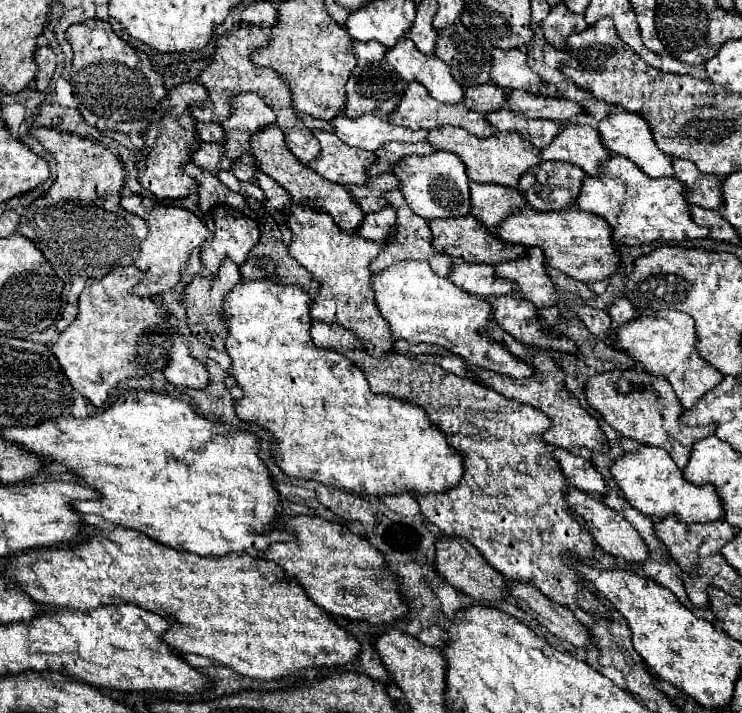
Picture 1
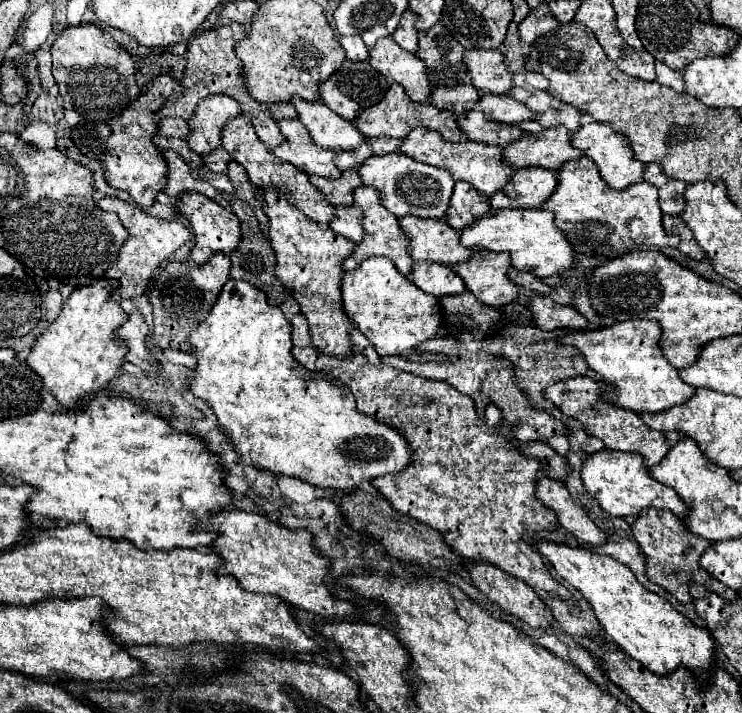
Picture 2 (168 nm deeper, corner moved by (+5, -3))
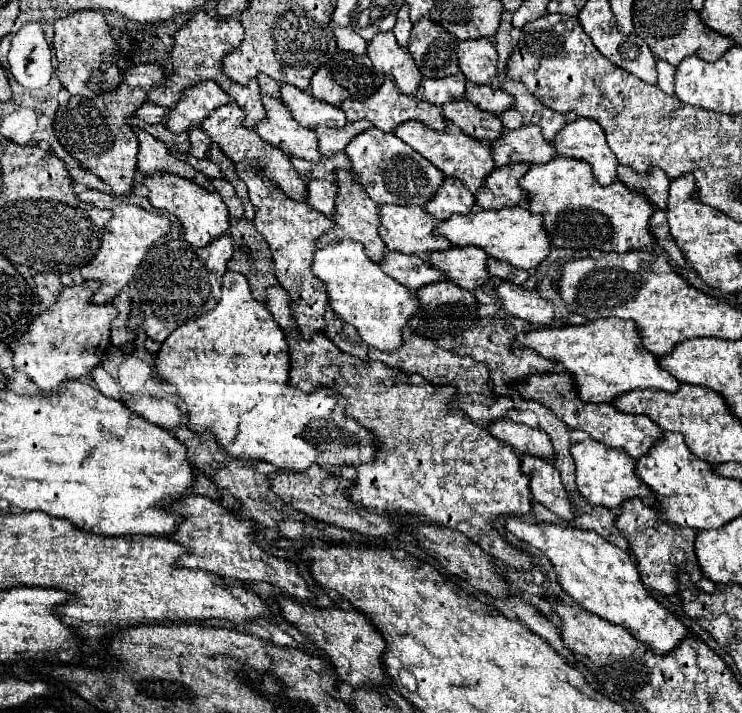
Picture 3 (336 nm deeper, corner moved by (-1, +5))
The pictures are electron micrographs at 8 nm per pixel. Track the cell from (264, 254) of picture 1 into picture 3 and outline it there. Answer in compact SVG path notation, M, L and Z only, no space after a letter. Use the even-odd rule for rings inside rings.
M216 178L216 180L212 180L212 184L214 184L216 192L224 198L224 204L226 204L226 208L228 208L228 218L230 218L228 234L232 236L232 242L234 242L234 254L232 254L232 258L230 258L230 262L228 262L228 270L246 276L254 298L256 298L258 302L264 302L264 298L266 298L266 288L272 286L272 284L278 284L278 280L276 280L276 276L274 276L274 262L272 262L268 244L266 244L266 240L256 232L254 222L252 222L252 220L246 220L246 216L244 216L244 206L242 206L242 202L238 200L238 196L234 194L234 188L230 186L230 182L226 182L224 178Z

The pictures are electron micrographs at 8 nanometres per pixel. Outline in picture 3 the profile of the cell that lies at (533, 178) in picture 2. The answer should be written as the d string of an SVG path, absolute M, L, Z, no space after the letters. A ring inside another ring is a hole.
M510 164L496 168L484 180L484 186L474 194L476 204L484 210L498 210L508 206L518 206L526 202L526 194L520 190L518 180L526 174L530 166Z

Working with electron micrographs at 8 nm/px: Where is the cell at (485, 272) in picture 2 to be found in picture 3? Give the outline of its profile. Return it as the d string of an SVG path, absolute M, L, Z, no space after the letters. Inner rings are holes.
M456 246L442 252L432 252L426 262L440 270L450 282L464 290L476 290L488 282L486 252L476 246Z

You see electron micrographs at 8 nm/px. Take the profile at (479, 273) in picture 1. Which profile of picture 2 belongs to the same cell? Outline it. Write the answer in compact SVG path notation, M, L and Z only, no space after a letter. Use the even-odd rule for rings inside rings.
M416 262L414 272L408 276L420 290L434 296L454 296L466 292L464 280L450 268L438 262Z

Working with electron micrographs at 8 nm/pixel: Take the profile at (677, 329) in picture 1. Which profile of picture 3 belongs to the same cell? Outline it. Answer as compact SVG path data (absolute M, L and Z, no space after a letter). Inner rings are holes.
M602 318L580 326L532 330L520 334L510 348L528 348L542 358L562 364L574 386L578 386L578 396L584 402L612 402L616 396L636 388L660 388L666 392L676 392L680 386L678 380L658 366L656 356L642 346L636 324L622 318Z

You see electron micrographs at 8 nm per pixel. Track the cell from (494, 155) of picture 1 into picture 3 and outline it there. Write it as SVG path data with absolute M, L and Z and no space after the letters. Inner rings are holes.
M408 120L402 122L394 134L406 142L412 150L416 150L418 154L422 154L428 162L432 162L440 172L444 172L444 176L456 176L458 180L462 180L464 186L468 186L470 192L476 192L484 178L494 170L494 162L492 162L492 152L490 152L490 144L488 142L480 142L474 140L466 134L454 134L454 126L446 126L446 130L442 132L434 132L430 128L426 128L422 122L416 120Z

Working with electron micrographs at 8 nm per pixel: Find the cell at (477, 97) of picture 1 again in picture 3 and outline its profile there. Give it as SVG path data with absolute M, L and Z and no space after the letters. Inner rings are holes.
M456 74L456 76L448 76L448 78L438 78L438 80L424 80L416 88L414 98L442 106L446 102L462 100L464 90L466 90L466 78L464 78L464 74Z

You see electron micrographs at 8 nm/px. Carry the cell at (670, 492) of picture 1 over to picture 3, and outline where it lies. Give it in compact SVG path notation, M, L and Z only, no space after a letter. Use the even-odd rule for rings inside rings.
M586 438L570 446L570 456L574 458L574 466L576 466L576 488L590 504L604 506L610 510L618 510L620 504L628 498L640 498L646 506L654 504L652 492L634 474L636 460L624 454L622 450L606 448L604 444Z

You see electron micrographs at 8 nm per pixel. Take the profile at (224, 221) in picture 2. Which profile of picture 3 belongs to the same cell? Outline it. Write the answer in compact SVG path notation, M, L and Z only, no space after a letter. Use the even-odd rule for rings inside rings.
M150 174L142 182L148 188L148 200L154 208L162 208L168 214L174 214L182 224L182 236L192 246L206 246L214 238L222 236L228 230L228 212L222 198L216 192L208 192L194 182L178 178L174 174Z

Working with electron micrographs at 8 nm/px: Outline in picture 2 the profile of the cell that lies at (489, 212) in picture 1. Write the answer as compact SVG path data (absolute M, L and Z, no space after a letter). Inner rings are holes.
M456 182L454 194L452 194L452 204L446 214L446 222L454 230L462 230L468 224L484 218L488 212L492 212L492 206L488 206L488 198L482 194L476 194L468 182Z

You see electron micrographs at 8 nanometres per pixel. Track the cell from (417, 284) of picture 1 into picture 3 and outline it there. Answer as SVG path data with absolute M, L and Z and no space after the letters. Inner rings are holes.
M342 240L316 250L312 258L312 272L326 286L328 302L336 316L352 324L368 346L378 350L396 350L402 346L400 330L418 310L418 300L406 286L386 276L378 262L368 260L360 242Z

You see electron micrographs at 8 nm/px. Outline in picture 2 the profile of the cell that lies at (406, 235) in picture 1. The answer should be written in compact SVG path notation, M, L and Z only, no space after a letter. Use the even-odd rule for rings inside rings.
M360 186L360 188L356 188L356 192L354 192L354 202L356 202L356 206L362 208L366 236L364 236L364 240L356 246L354 254L344 260L344 270L354 270L354 266L360 266L360 262L362 262L364 258L386 256L386 258L390 258L390 260L396 264L396 268L398 268L404 276L412 274L414 260L408 258L408 234L404 234L404 232L400 230L398 218L396 218L394 214L390 214L390 212L382 206L380 194L376 194L376 190L372 190L370 186Z

